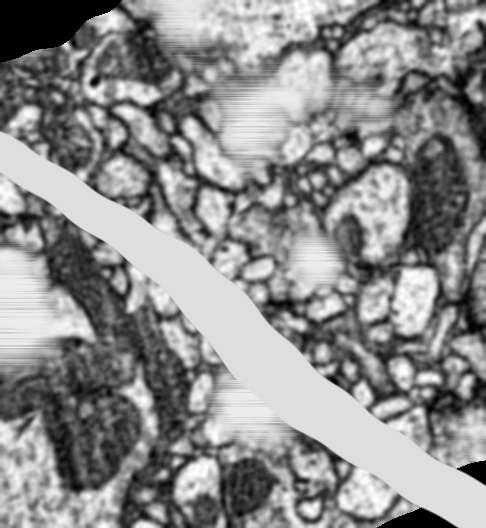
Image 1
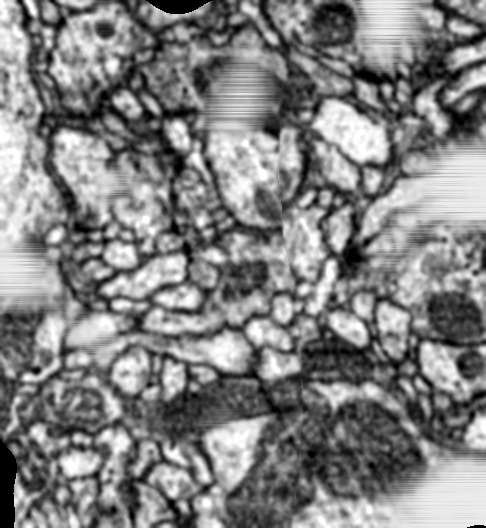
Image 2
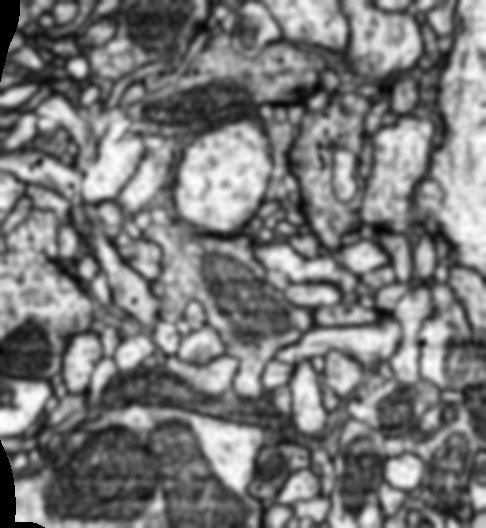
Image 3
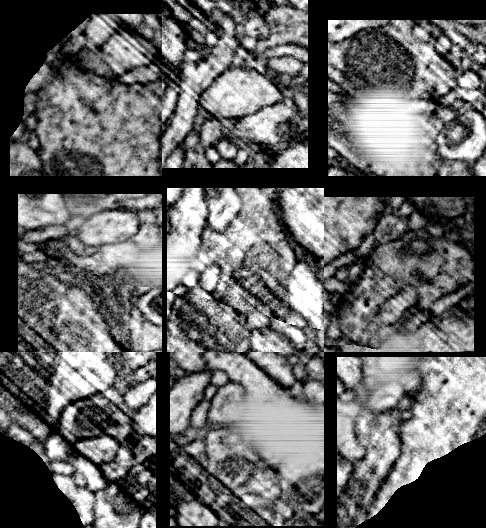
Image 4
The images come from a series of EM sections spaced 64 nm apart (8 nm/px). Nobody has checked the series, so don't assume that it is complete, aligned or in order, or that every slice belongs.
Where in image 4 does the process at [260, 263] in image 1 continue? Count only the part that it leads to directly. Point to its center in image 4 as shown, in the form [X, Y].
[208, 277]

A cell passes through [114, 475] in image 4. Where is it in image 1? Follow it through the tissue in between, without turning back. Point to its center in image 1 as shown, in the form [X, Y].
[29, 236]

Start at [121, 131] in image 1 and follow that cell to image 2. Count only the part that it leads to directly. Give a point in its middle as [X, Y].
[73, 359]

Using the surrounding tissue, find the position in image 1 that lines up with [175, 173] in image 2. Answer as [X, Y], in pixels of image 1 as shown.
[346, 141]

